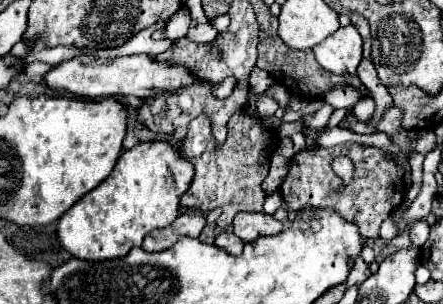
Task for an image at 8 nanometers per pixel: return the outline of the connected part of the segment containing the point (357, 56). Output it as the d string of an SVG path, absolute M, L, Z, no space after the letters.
M355 26L339 28L313 48L317 62L333 74L355 74L363 54L363 40Z

